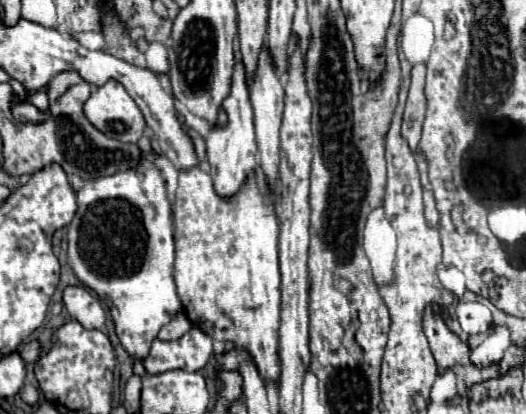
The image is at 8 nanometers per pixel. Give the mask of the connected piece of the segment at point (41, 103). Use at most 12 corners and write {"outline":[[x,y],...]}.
{"outline":[[44,91],[30,93],[27,102],[38,109],[48,109],[49,99]]}

